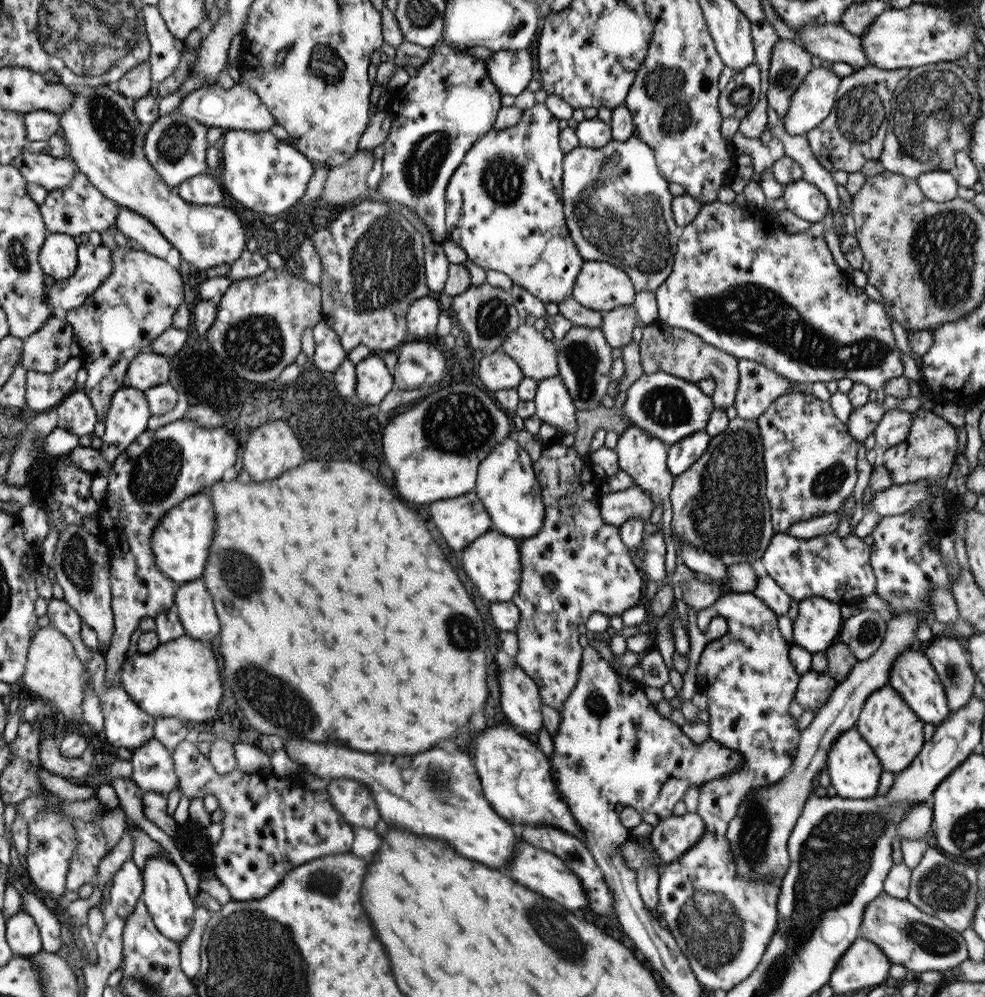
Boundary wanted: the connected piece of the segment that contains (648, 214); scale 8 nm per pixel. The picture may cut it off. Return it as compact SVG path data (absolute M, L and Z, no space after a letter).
M634 135L627 138L623 142L611 140L607 142L606 146L601 148L589 148L585 146L577 146L570 150L562 158L562 172L561 172L561 192L560 199L562 202L562 213L564 214L564 221L568 230L569 237L571 238L575 248L577 248L579 256L583 261L586 260L602 260L611 263L613 266L620 268L630 278L632 287L636 292L649 291L653 292L665 277L671 272L674 249L678 242L679 236L682 232L682 227L678 227L673 220L670 204L672 196L667 189L668 181L661 177L654 159L654 152L652 148L645 145L641 140L638 140Z

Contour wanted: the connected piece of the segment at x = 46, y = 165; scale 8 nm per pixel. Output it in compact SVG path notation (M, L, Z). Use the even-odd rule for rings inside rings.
M27 146L13 158L13 167L26 183L34 183L51 190L71 184L79 170L70 156L51 157L45 152L31 153Z

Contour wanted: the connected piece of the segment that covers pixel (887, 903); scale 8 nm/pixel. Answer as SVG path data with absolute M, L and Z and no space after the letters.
M883 892L865 905L858 931L859 936L879 947L890 964L904 966L913 976L925 971L943 972L968 958L960 932L921 912L906 898L896 899Z

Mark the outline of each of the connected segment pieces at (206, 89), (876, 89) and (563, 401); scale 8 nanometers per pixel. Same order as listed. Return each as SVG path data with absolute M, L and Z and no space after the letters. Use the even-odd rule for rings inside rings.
M237 81L231 88L223 89L219 84L202 86L185 95L178 106L175 106L181 116L195 120L205 127L219 127L222 130L249 130L255 132L269 132L277 123L271 114L260 104L255 91L245 83Z
M867 65L855 70L850 75L840 78L837 90L835 91L836 100L834 108L815 129L811 128L804 135L810 152L817 159L817 163L824 169L826 174L830 172L835 173L836 171L843 171L847 174L853 173L859 171L867 160L877 160L880 157L887 129L887 118L885 115L890 108L892 93L897 90L896 86L899 80L908 72L909 68L887 70Z
M559 376L536 381L534 415L564 434L576 432L575 407Z

